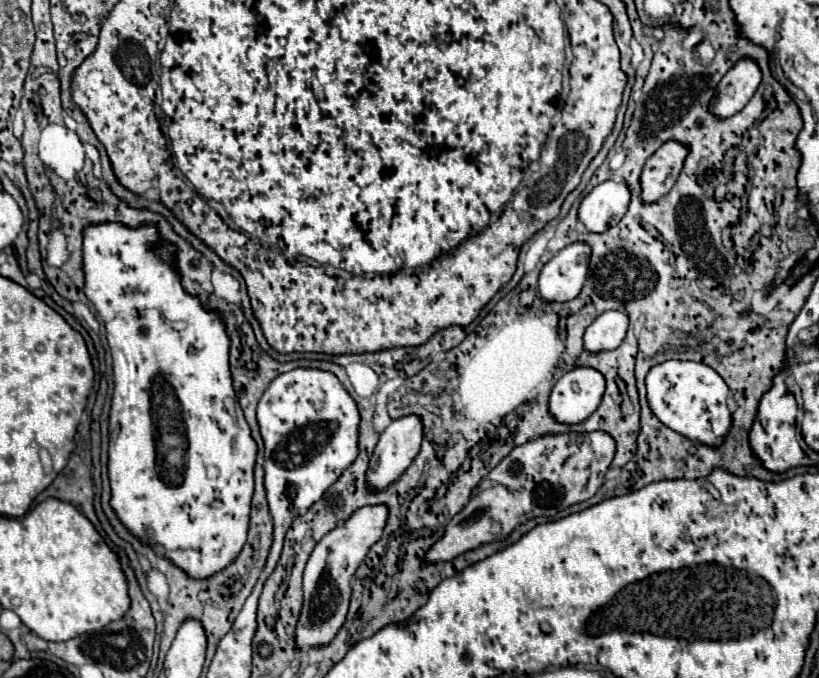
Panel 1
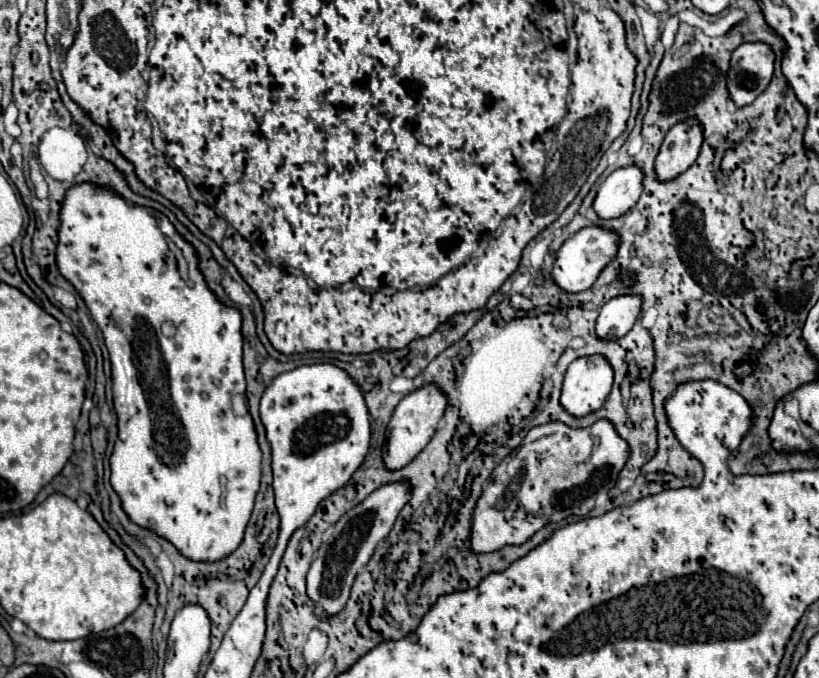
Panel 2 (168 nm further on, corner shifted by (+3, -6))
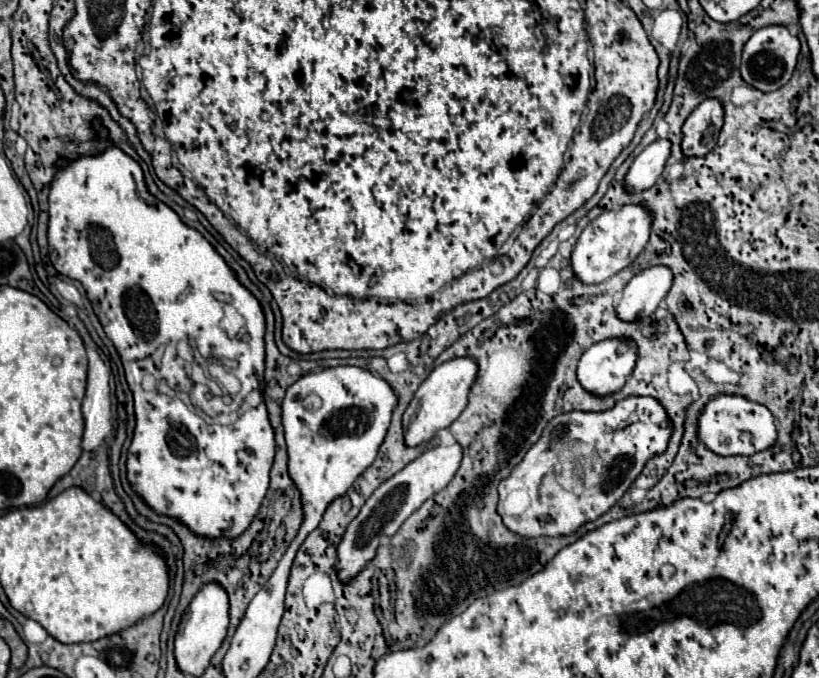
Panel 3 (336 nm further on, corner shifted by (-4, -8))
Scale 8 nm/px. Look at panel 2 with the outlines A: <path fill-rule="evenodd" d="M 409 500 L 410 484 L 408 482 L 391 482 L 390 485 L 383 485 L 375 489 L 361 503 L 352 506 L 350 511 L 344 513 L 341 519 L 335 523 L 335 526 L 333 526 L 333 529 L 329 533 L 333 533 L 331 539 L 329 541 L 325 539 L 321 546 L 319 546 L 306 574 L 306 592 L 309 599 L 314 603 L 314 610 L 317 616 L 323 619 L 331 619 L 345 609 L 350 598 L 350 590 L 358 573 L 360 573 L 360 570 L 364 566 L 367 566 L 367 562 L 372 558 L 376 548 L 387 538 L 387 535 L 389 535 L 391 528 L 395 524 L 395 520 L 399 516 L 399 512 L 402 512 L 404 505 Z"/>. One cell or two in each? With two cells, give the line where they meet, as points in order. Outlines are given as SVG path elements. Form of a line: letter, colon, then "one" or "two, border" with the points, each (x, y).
A: one

